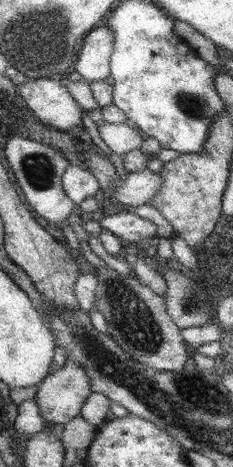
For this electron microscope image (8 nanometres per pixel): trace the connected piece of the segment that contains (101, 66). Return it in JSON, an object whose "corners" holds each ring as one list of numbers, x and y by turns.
{"corners":[[104,26,92,30,84,40,75,71,81,74,89,85,90,82,106,80,111,74,109,64,113,54,113,35,114,32,108,26]]}

